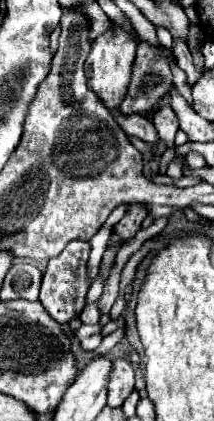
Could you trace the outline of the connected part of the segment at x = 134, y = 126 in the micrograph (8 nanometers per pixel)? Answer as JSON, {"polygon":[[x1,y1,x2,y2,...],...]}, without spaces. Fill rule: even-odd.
{"polygon":[[111,111,113,117,117,119,117,123,121,125,121,129,127,133,127,135,133,135,133,137,139,137,141,141,149,143,149,145,157,145,159,143,159,137,157,137,157,131,155,127,151,125,151,121,143,115,129,115,129,117,123,117,119,111]]}

